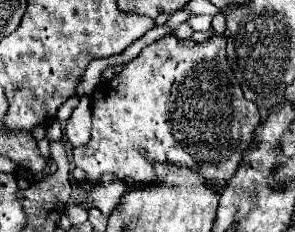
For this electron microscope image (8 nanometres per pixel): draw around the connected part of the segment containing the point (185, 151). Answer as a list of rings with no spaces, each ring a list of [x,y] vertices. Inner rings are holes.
[[[172,33],[166,35],[164,39],[148,45],[142,49],[142,53],[132,59],[126,67],[124,73],[116,75],[110,81],[102,81],[96,91],[92,93],[92,137],[86,145],[76,147],[72,151],[74,157],[74,165],[84,169],[88,173],[90,183],[100,181],[100,177],[104,173],[114,173],[116,177],[122,179],[130,179],[130,181],[138,181],[138,183],[154,183],[156,175],[154,175],[154,163],[166,163],[166,165],[180,165],[180,167],[188,167],[188,169],[196,169],[208,183],[226,183],[232,179],[232,173],[236,171],[236,165],[240,163],[240,157],[244,157],[244,149],[248,149],[248,141],[252,141],[252,133],[256,131],[256,127],[260,125],[260,111],[258,107],[248,101],[240,89],[240,83],[236,81],[236,77],[232,75],[232,67],[228,65],[228,57],[226,57],[226,37],[218,35],[218,37],[210,37],[204,43],[196,43],[196,41],[180,41],[176,39]],[[86,149],[92,149],[92,157],[86,155]]]

